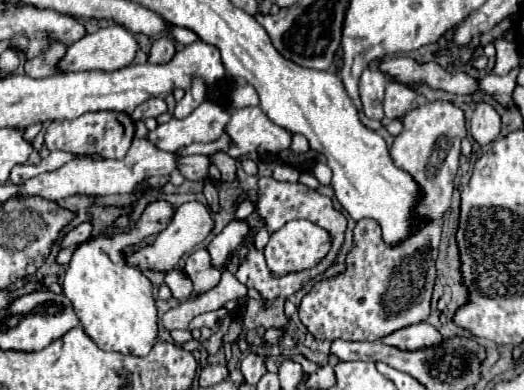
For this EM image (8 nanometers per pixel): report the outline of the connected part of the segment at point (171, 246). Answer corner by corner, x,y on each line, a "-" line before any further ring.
201,202
181,204
181,206
177,208
171,224
169,224
163,232
159,232
159,234
153,238
151,244
147,244
147,246
143,246
141,250
129,254
129,256
127,256
127,262
133,264
133,266
137,266
137,268
141,268
141,270
147,270
147,268
149,268
149,270
163,270
163,272
173,270
175,264
179,262
179,258
181,258
183,254
191,252
197,244
205,242
205,238
207,238
207,236
211,234
211,230
213,230
213,226
215,226
213,214
211,214
211,210
209,210
205,204
201,204

